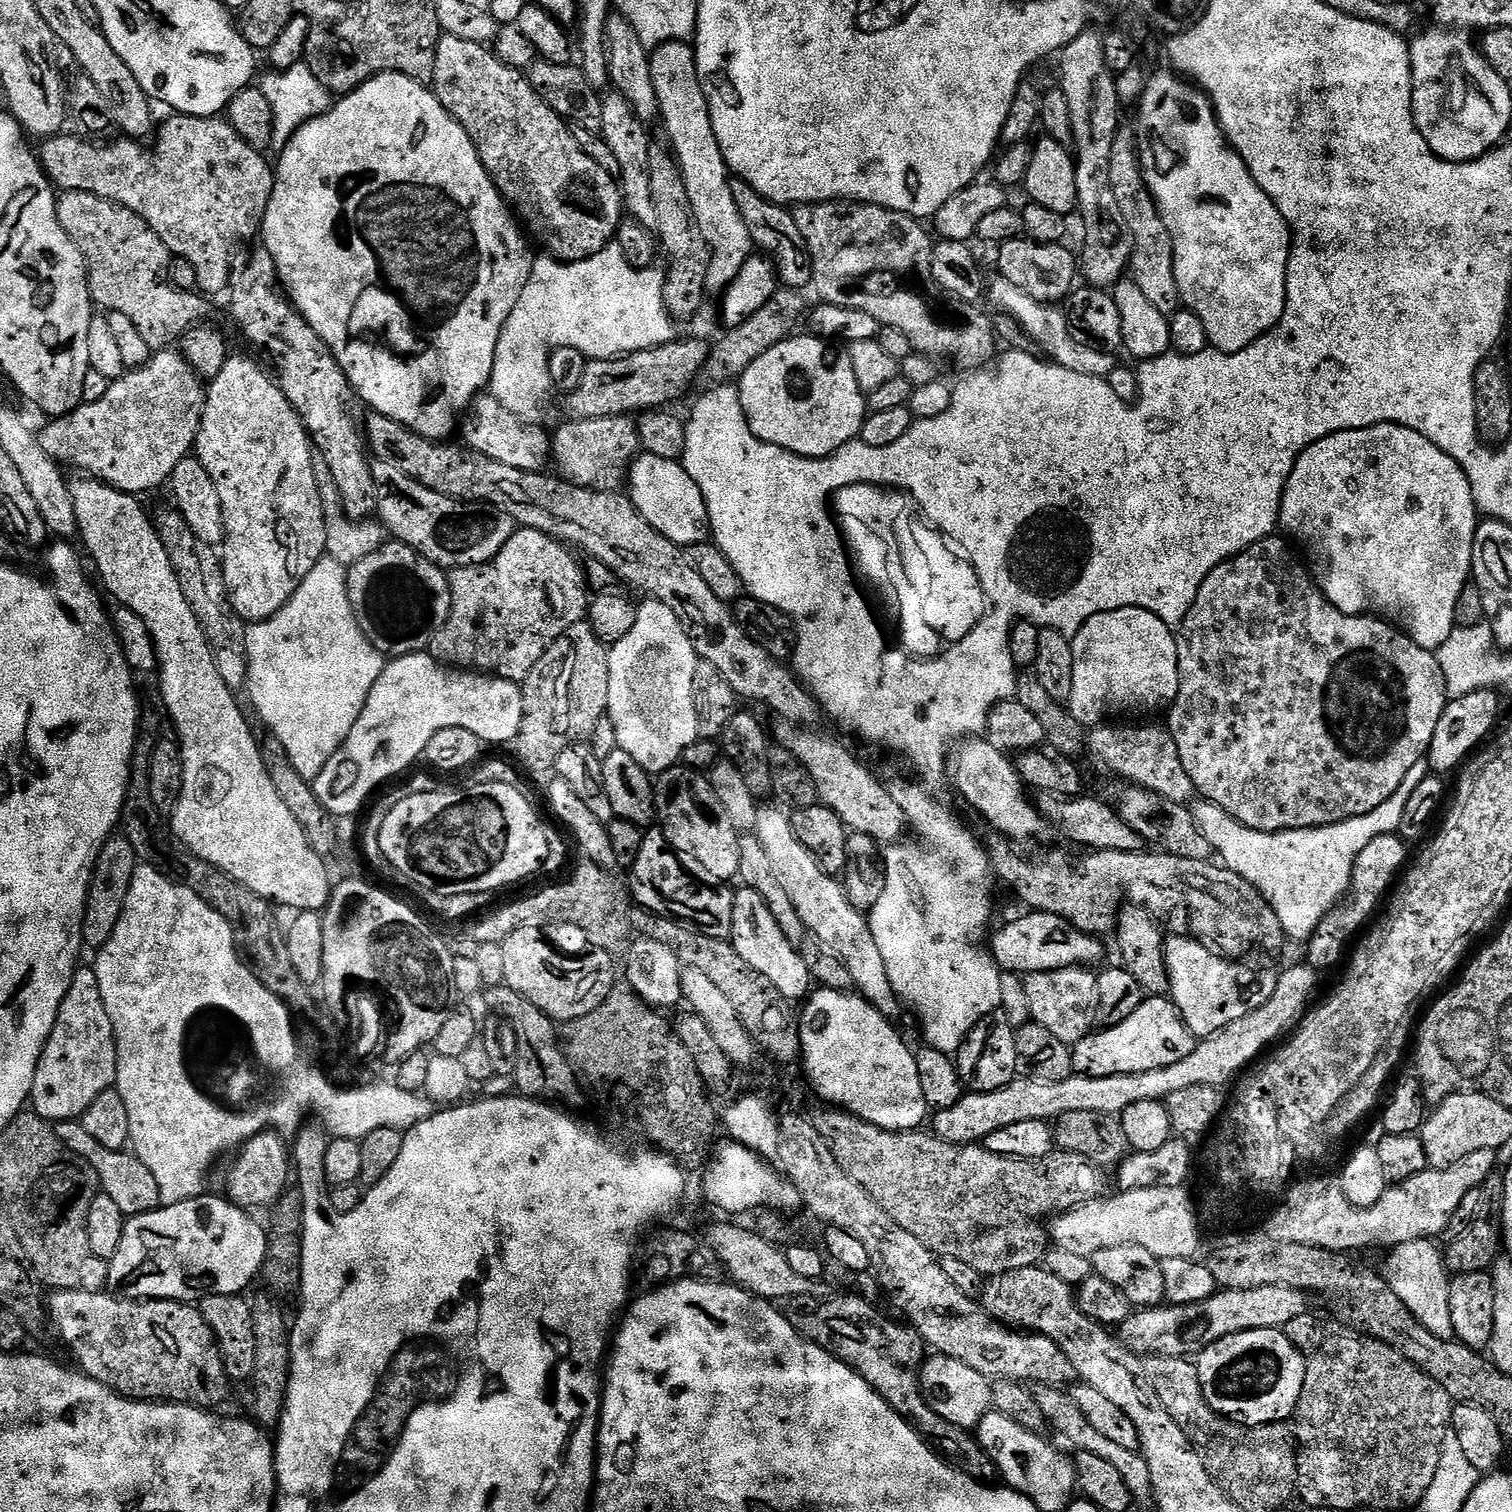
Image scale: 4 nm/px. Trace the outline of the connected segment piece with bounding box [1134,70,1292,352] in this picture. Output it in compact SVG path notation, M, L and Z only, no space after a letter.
M1175 71L1160 72L1157 76L1147 77L1144 90L1140 93L1136 112L1136 132L1140 137L1135 137L1134 143L1138 149L1140 158L1140 169L1144 172L1144 181L1148 189L1152 191L1152 196L1160 210L1160 217L1164 220L1164 225L1170 238L1172 239L1172 258L1174 260L1174 278L1178 282L1178 294L1181 305L1187 311L1198 314L1202 318L1202 327L1206 329L1206 338L1209 345L1218 352L1241 352L1246 350L1258 338L1262 338L1277 322L1282 318L1286 308L1286 266L1288 265L1288 255L1292 249L1292 231L1288 228L1286 218L1274 206L1274 202L1254 182L1246 162L1229 144L1224 132L1220 129L1219 122L1216 121L1216 112L1212 109L1211 101L1195 84L1185 82Z

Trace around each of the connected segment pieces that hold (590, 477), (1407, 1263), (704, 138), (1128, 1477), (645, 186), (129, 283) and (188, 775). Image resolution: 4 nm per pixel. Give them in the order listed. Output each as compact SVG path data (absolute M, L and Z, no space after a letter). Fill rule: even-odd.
M625 414L568 423L572 424L564 424L554 432L552 454L555 471L569 484L583 488L597 488L600 492L623 489L632 471L632 461L642 452L637 421Z
M1429 1238L1427 1240L1415 1240L1414 1242L1402 1242L1387 1253L1388 1272L1386 1279L1390 1290L1402 1298L1406 1310L1443 1340L1450 1340L1454 1337L1454 1322L1450 1319L1450 1273L1444 1266L1444 1253L1438 1247L1437 1241Z
M671 40L651 49L650 78L660 103L659 119L664 120L664 128L668 131L667 143L680 164L698 230L702 230L702 238L706 238L708 243L710 255L706 286L709 293L720 294L753 255L754 245L750 230L742 214L738 214L738 205L730 192L728 163L724 160L710 122L710 106L698 78L695 47L686 40Z
M1040 1386L1035 1389L1035 1394L1038 1407L1044 1415L1045 1425L1049 1429L1052 1427L1062 1439L1069 1440L1076 1452L1096 1454L1103 1461L1110 1462L1118 1470L1119 1474L1122 1474L1122 1478L1125 1479L1126 1486L1132 1492L1133 1501L1151 1501L1153 1499L1150 1470L1146 1466L1146 1462L1140 1452L1131 1452L1123 1448L1123 1446L1117 1446L1115 1442L1109 1442L1099 1430L1094 1430L1094 1426L1090 1426L1089 1419L1082 1414L1070 1392L1063 1387Z
M611 91L610 93L607 93L602 99L601 99L601 109L600 109L600 123L599 123L599 129L602 130L602 134L604 136L604 140L609 148L609 150L612 152L614 156L614 160L617 164L617 166L620 168L620 172L618 171L618 183L621 187L621 192L623 194L624 198L624 207L625 211L627 212L627 215L630 217L633 212L640 212L640 223L644 225L646 228L655 229L656 226L656 219L654 218L654 198L651 197L651 183L650 183L650 150L649 146L652 143L652 137L649 136L646 128L647 125L645 124L645 121L640 120L636 114L633 112L633 108L630 106L627 98L623 96L623 93L620 93L619 91Z
M60 192L56 217L84 256L93 305L105 313L126 314L138 334L142 334L146 346L153 350L167 349L171 345L168 343L179 341L186 329L209 319L203 295L180 292L168 283L166 277L173 255L138 214L94 194Z
M73 479L68 489L74 502L78 540L84 543L83 551L92 555L102 588L104 583L103 591L109 597L112 595L117 605L138 613L146 622L146 630L150 630L150 638L154 638L156 657L160 663L160 696L176 727L174 736L182 754L182 794L176 808L170 813L171 835L173 832L191 855L197 856L202 862L210 862L210 866L222 870L273 905L285 904L300 912L320 912L327 908L334 884L328 881L325 857L313 850L298 818L290 814L290 806L286 806L278 790L274 790L274 782L264 765L261 741L256 741L236 701L237 693L222 682L222 674L218 674L218 666L214 666L204 627L190 602L186 602L186 594L178 582L178 574L174 574L170 554L166 554L166 546L162 546L153 517L144 513L143 506L136 501L139 499L131 492L119 492L100 480L76 479L80 480Z

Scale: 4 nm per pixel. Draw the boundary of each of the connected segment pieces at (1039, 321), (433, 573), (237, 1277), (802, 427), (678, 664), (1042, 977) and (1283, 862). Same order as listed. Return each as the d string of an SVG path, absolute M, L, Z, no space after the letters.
M998 274L994 276L994 279L992 277L989 279L986 286L986 298L996 308L995 311L1012 316L1026 330L1033 345L1041 347L1049 355L1047 357L1060 368L1086 377L1106 378L1110 374L1110 370L1114 370L1118 366L1115 355L1082 346L1081 343L1074 340L1069 332L1068 318L1063 309L1058 310L1057 305L1040 303L1036 299L1030 298L1004 276Z
M385 542L378 550L374 550L374 554L362 558L362 562L354 562L348 568L348 597L350 598L350 606L356 615L358 626L362 626L366 638L377 648L381 656L385 658L409 656L415 652L425 651L429 642L440 632L440 627L448 621L450 606L452 605L452 595L450 594L450 586L448 585L445 569L439 568L434 562L430 562L425 556L418 554L418 550L414 550L410 546L399 542Z
M211 1194L196 1196L186 1202L166 1204L155 1208L152 1212L131 1217L124 1226L122 1246L118 1246L118 1254L114 1254L114 1258L107 1265L109 1284L107 1284L107 1287L111 1289L115 1295L123 1296L125 1300L178 1300L181 1302L199 1302L206 1296L241 1295L241 1293L245 1291L243 1288L246 1287L255 1276L257 1279L257 1277L261 1275L264 1267L264 1259L266 1258L268 1234L265 1225L261 1223L261 1221L259 1224L259 1222L252 1217L255 1215L249 1214L243 1208L239 1208L238 1205L232 1203L231 1200L225 1198L223 1195L220 1196L211 1196Z
M800 335L783 340L750 362L738 381L740 401L750 430L762 442L819 458L857 439L869 411L866 393L854 378L850 354L819 336Z
M651 598L645 599L645 604L642 603L636 609L636 621L634 626L630 629L630 634L626 634L626 638L622 638L616 644L611 645L609 654L608 654L608 665L610 666L610 698L608 699L608 711L606 713L607 719L610 721L612 719L612 732L616 735L616 741L614 741L615 747L626 750L626 754L630 754L630 758L634 758L634 762L638 762L638 766L642 766L650 774L659 774L665 772L668 768L675 768L681 763L684 751L693 744L695 740L701 739L700 727L698 726L698 714L696 713L696 707L694 706L694 670L696 669L698 663L698 657L694 646L690 642L690 638L686 634L686 630L682 630L682 622L678 622L678 614L674 614L674 610L670 610L670 606L663 604L661 600L654 600Z
M1087 967L1063 968L1049 972L1033 972L1024 976L1026 998L1030 1001L1031 1023L1046 1026L1058 1042L1074 1046L1082 1042L1094 1030L1096 1015L1096 977L1095 971Z
M1427 763L1416 764L1414 770L1402 778L1402 786L1398 786L1398 790L1394 790L1392 797L1382 802L1382 806L1370 810L1370 814L1365 816L1321 828L1259 832L1226 814L1222 806L1203 798L1191 805L1192 817L1198 822L1202 834L1206 834L1213 853L1224 859L1228 867L1225 869L1240 877L1245 885L1252 887L1253 884L1274 914L1278 914L1285 937L1289 941L1307 942L1324 915L1347 893L1358 854L1362 854L1374 838L1399 833L1406 802L1410 802L1410 794L1414 794L1418 782L1422 782L1429 772Z

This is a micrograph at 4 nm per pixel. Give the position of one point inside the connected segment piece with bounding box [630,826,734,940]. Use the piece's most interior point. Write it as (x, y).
(665, 882)

